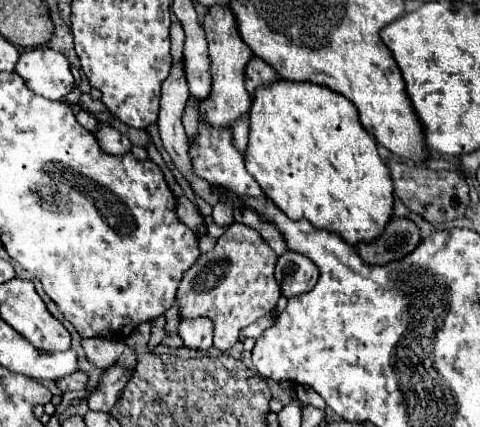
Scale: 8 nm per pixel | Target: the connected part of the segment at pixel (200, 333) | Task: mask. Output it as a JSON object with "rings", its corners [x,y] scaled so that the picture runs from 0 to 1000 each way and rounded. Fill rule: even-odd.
{"rings":[[[427,742],[381,747],[373,761],[373,789],[385,799],[385,813],[435,817],[444,808],[444,756]]]}

